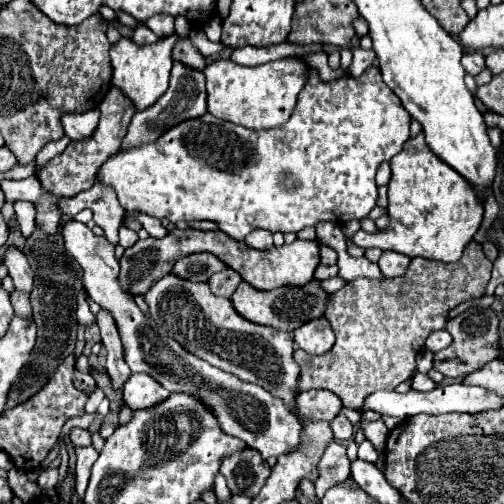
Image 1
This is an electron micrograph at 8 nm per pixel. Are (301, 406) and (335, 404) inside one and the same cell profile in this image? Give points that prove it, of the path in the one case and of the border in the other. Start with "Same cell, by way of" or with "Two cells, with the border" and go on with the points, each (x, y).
Same cell, by way of (318, 404)

